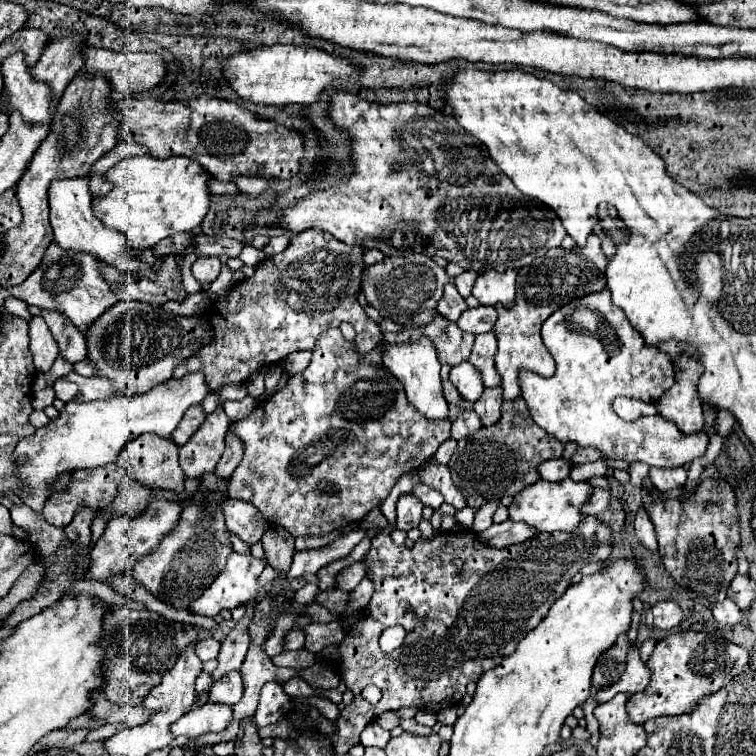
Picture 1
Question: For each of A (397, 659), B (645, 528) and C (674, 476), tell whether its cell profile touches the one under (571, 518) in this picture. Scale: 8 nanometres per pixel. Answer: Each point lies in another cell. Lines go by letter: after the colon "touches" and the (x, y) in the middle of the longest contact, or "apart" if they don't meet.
A: touches (562, 530)
B: apart
C: apart

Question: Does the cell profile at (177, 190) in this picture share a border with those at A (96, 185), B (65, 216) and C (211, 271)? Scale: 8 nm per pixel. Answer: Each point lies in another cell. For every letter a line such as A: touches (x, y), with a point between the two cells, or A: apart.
A: touches (108, 190)
B: touches (108, 226)
C: apart

